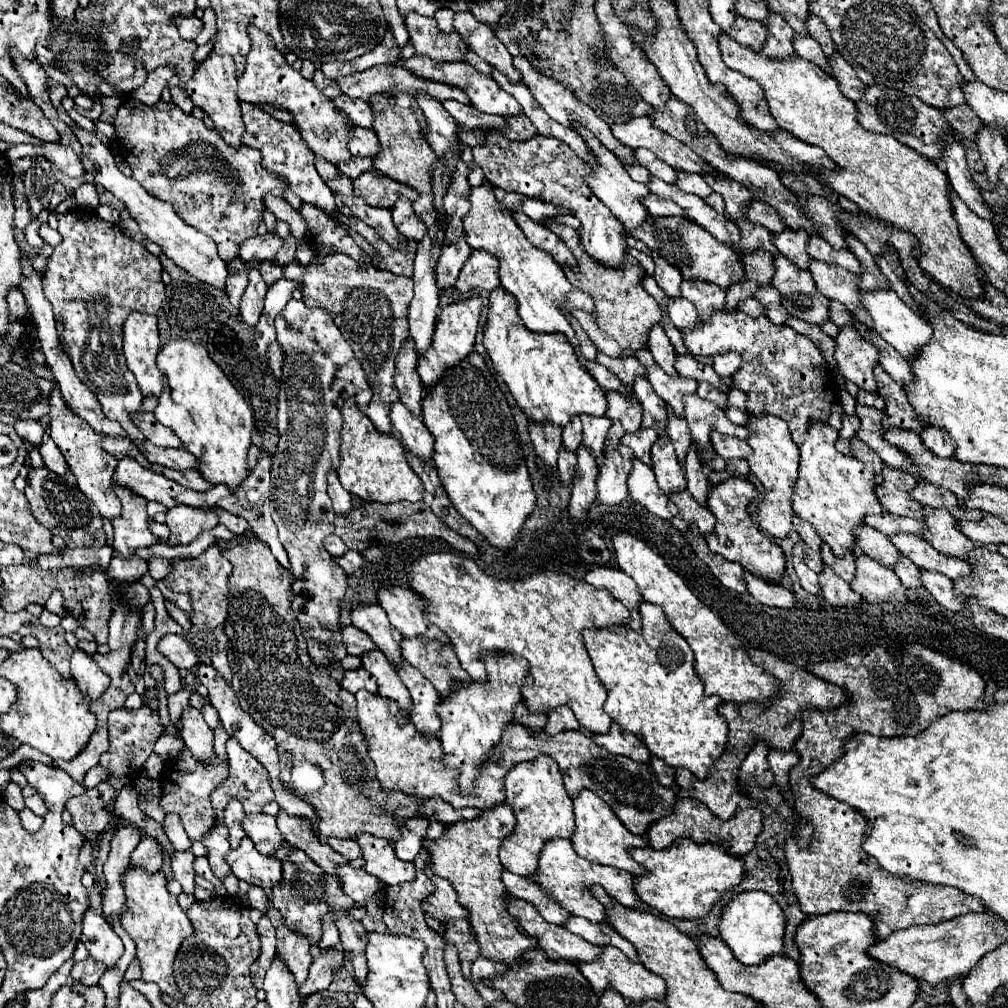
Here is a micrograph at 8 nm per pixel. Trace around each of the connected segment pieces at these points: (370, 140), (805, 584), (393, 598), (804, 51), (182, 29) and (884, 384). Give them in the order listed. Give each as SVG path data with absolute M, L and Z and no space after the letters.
M359 125L351 127L351 139L347 143L347 149L351 155L359 155L359 157L373 157L379 149L379 139L375 135L373 129L365 129Z
M797 541L797 543L793 545L793 569L795 569L797 577L799 577L801 587L803 587L807 593L811 593L811 595L819 595L819 593L821 593L819 583L817 583L817 573L811 571L811 569L803 563L803 543L801 543L801 541Z
M399 585L381 587L377 591L377 601L385 609L391 625L397 631L401 631L401 635L405 637L429 635L429 639L441 639L441 643L451 645L447 635L425 619L425 613L423 613L425 605L409 589Z
M795 33L795 35L793 35L793 47L795 47L795 53L797 53L799 57L805 57L805 59L809 59L811 63L819 65L825 73L831 73L831 71L829 71L829 61L827 61L825 53L821 51L819 43L817 43L813 37Z
M175 15L173 17L173 23L175 23L175 27L177 27L177 31L179 31L179 35L183 37L183 39L195 39L197 35L199 35L199 31L201 31L201 27L203 27L203 23L201 23L201 19L197 19L197 17L193 17L193 15Z
M875 365L875 381L877 381L877 393L885 399L883 427L901 427L919 433L923 425L917 421L903 387L897 385L881 365Z

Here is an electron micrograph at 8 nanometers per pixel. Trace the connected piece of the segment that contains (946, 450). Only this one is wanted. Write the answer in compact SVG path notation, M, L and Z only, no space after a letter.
M921 431L921 441L925 443L925 447L929 447L931 453L949 459L953 457L953 443L949 443L949 435L945 435L943 431Z

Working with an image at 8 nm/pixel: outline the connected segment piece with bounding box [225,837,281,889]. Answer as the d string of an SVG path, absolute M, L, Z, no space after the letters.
M243 837L239 847L225 855L225 861L229 863L233 875L249 885L271 889L277 881L281 881L281 863L273 857L261 855L253 843L249 843L249 837Z

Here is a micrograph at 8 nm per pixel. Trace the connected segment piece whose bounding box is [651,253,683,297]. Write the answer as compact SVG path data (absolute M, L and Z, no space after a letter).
M651 253L653 261L655 261L655 281L657 285L669 295L669 297L679 297L679 285L683 281L681 273L677 271L677 267L673 267L671 263L667 263L665 259L661 259L661 255Z

